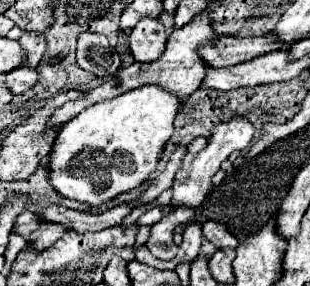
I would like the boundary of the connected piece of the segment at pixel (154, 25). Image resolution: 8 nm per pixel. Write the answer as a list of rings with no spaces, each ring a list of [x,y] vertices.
[[[142,19],[130,33],[130,51],[136,61],[156,61],[166,49],[166,29],[158,19]]]

